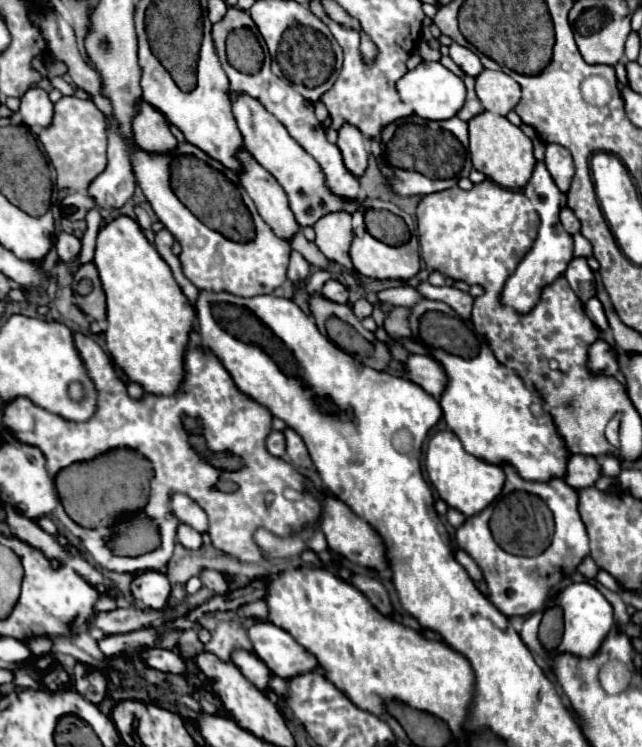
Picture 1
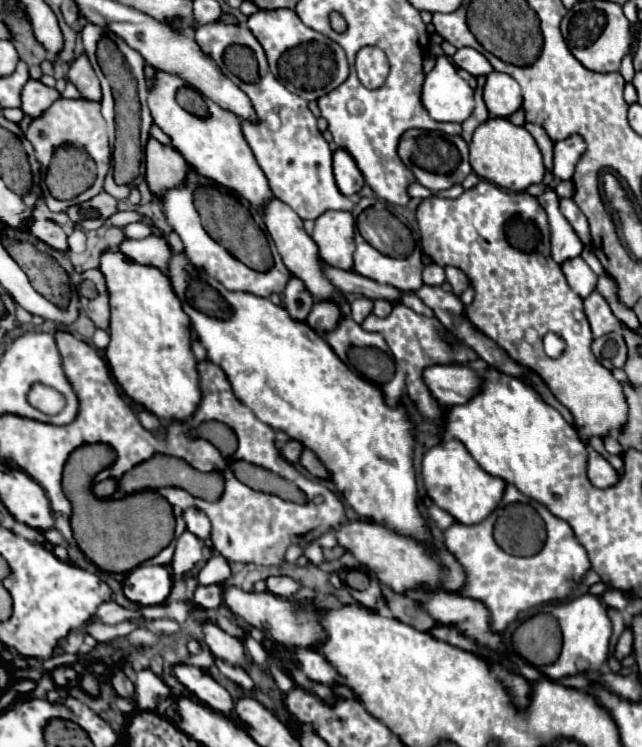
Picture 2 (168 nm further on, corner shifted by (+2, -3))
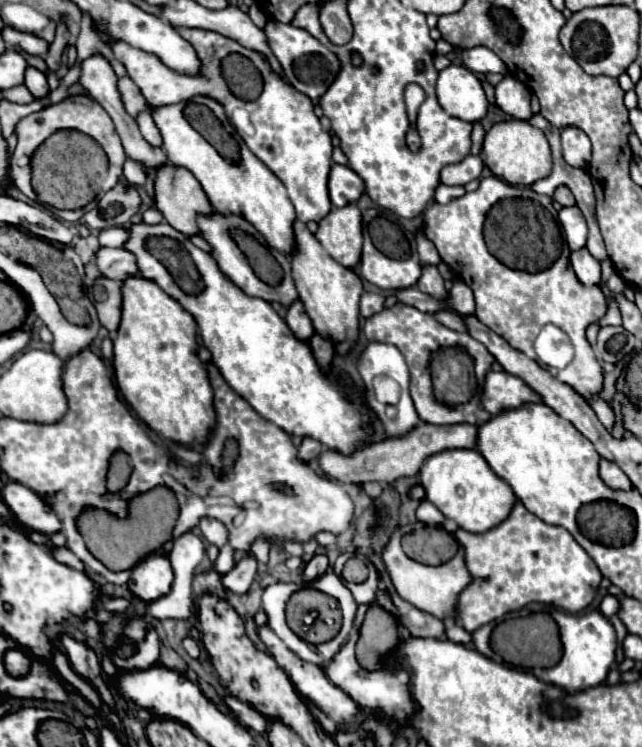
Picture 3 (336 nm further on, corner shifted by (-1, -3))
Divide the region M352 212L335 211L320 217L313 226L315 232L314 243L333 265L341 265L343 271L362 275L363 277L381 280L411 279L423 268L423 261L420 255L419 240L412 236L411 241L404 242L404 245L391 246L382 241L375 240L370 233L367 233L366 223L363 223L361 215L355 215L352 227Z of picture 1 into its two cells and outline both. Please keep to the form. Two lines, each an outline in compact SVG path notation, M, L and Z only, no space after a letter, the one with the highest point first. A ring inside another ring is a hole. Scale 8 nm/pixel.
M335 211L320 217L313 226L314 243L333 265L341 265L343 271L353 272L350 248L354 239L352 212Z
M355 215L353 221L354 239L350 248L350 256L354 267L355 275L381 280L411 279L423 268L423 261L420 255L419 240L412 236L411 241L404 242L404 245L391 246L382 241L375 240L370 233L367 233L366 223L363 223L361 215Z

